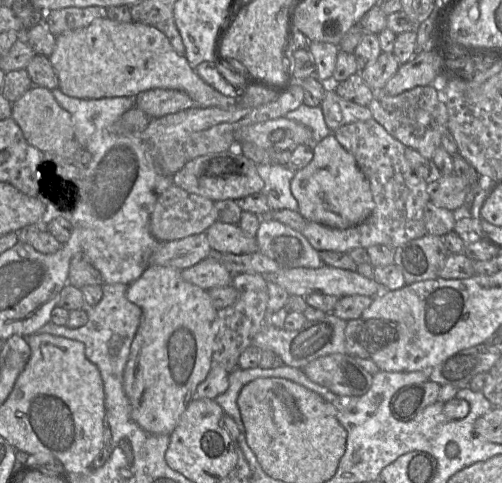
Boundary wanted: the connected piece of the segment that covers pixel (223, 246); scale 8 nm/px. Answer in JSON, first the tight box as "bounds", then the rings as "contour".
{"bounds":[205,222,258,255],"contour":[[[215,222],[205,232],[213,253],[241,255],[258,251],[256,238],[245,234],[239,225]]]}

